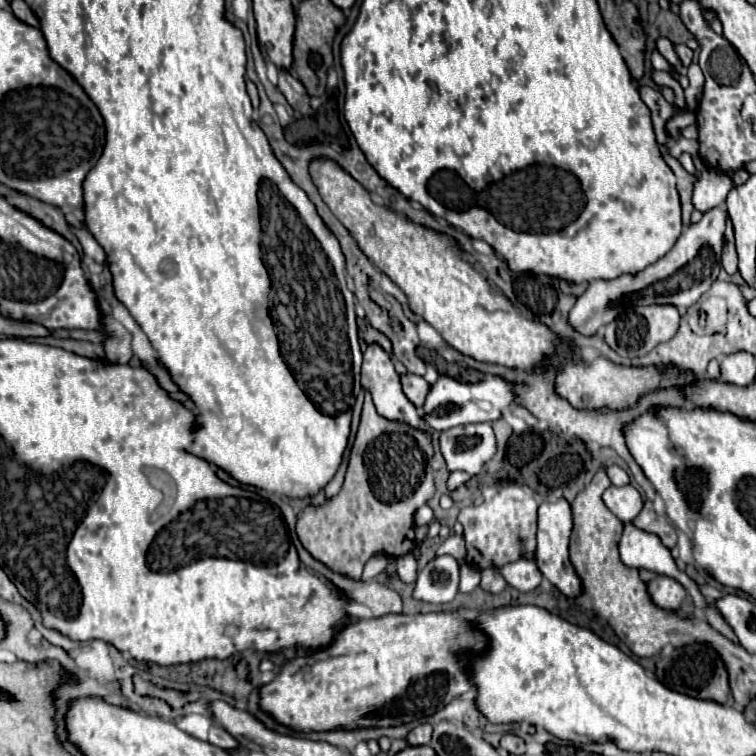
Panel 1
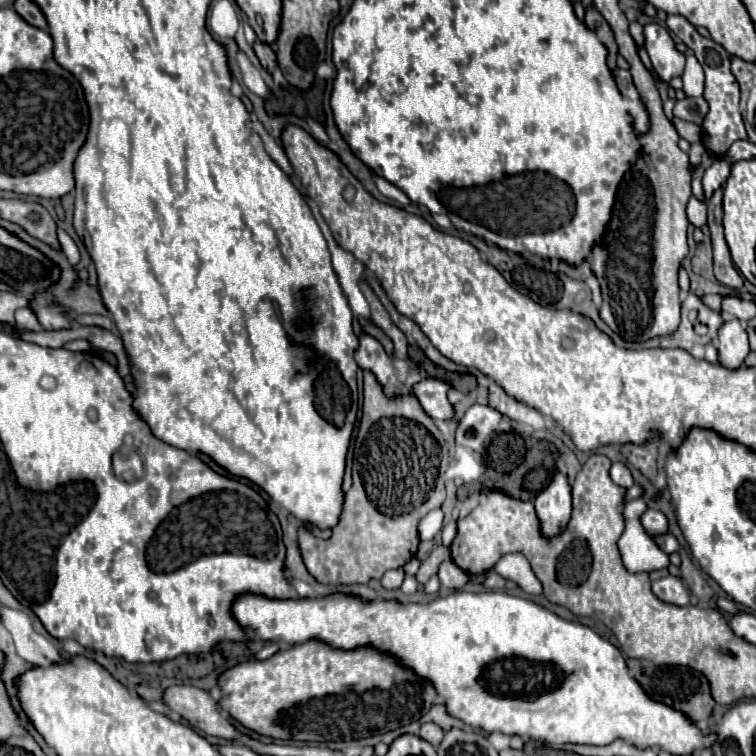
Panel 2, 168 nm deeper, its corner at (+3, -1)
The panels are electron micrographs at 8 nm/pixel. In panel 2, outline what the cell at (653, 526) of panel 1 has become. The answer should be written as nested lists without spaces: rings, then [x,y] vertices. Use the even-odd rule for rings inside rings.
[[[657,534],[657,536],[653,536],[653,540],[657,542],[657,546],[663,550],[663,552],[667,552],[667,554],[673,554],[673,552],[677,552],[679,550],[679,542],[675,540],[675,536],[673,534]]]

